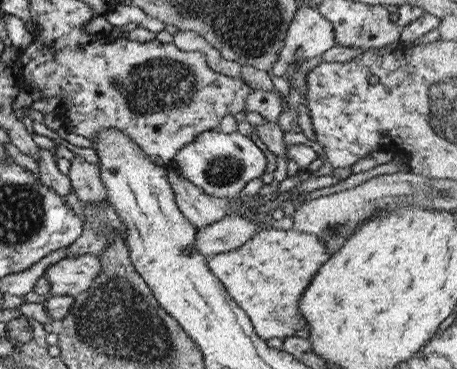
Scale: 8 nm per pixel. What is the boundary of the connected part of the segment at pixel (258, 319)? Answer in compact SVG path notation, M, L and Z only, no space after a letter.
M270 227L258 231L253 239L250 239L237 251L220 253L206 259L210 271L219 279L220 283L223 283L228 295L248 315L255 327L256 334L267 341L272 337L284 339L294 336L296 331L306 328L307 321L300 314L298 303L316 272L331 257L331 254L327 253L328 251L327 246L315 235L294 229L284 230Z

